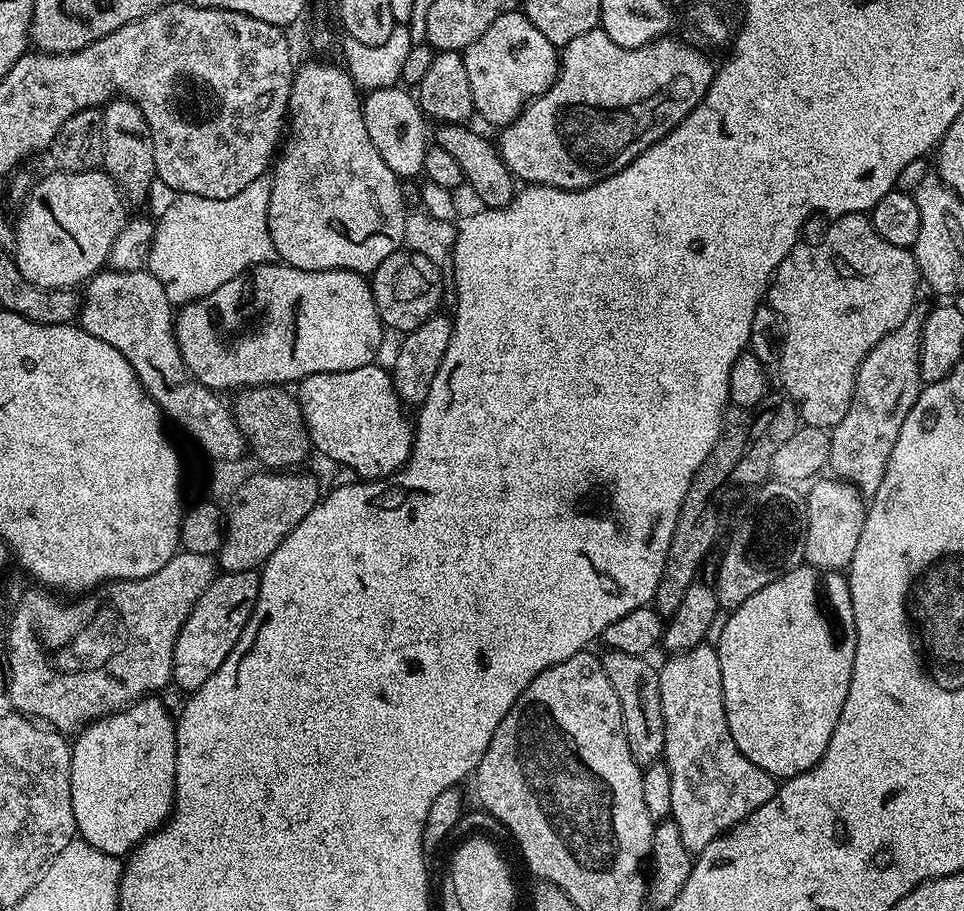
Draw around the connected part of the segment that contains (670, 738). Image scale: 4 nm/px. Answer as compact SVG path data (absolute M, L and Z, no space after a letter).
M703 642L667 658L658 671L666 726L662 761L668 767L671 785L670 818L678 826L682 846L690 853L699 854L710 842L754 814L758 806L770 802L778 784L734 746L726 722L722 666L718 666L715 647Z

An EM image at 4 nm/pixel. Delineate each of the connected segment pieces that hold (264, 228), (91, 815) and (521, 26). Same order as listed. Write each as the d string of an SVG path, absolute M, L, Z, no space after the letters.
M265 174L254 178L246 190L234 194L234 198L202 198L198 194L185 192L175 197L176 201L155 221L156 229L152 235L152 245L148 251L147 271L162 282L166 298L174 306L193 304L204 296L214 294L218 286L230 282L236 276L257 268L259 264L270 264L277 259L274 242L268 229L270 210L270 190L272 177Z
M155 695L146 696L135 704L129 704L120 712L114 712L111 716L101 716L99 720L93 720L88 727L80 729L78 735L71 741L72 765L70 766L70 806L74 810L74 822L79 839L84 840L94 850L102 850L102 854L124 858L137 848L147 836L159 832L164 823L172 815L172 803L176 801L176 720L168 713L168 708L162 701L156 700Z
M517 10L502 14L494 22L490 22L490 26L486 30L486 34L482 34L482 38L478 38L471 44L469 48L464 49L462 53L464 57L464 65L466 66L466 78L470 78L470 94L472 95L472 107L477 117L481 116L488 124L497 124L503 126L512 123L520 116L520 112L524 109L524 105L537 100L556 81L556 75L560 73L560 57L558 55L557 45L550 42L550 38L546 38L546 34L542 34L542 30L538 30L538 26L534 26L534 22L530 22L523 11Z

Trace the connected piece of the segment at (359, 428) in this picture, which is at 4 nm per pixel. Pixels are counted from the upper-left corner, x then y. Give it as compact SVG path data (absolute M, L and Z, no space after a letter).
M373 362L358 370L345 372L323 372L310 374L305 380L299 381L298 399L304 425L308 428L308 439L311 447L316 448L328 460L336 464L345 464L357 472L361 481L385 480L400 471L407 464L412 453L414 424L404 417L405 405L401 404L398 394L392 385L392 374L387 367L379 368Z

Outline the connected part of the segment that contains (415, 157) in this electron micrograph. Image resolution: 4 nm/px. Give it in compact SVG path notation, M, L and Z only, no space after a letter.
M400 86L369 91L361 108L363 121L374 148L381 155L392 173L399 179L417 179L424 169L425 154L428 149L426 142L426 118L420 109L417 99L412 97Z

